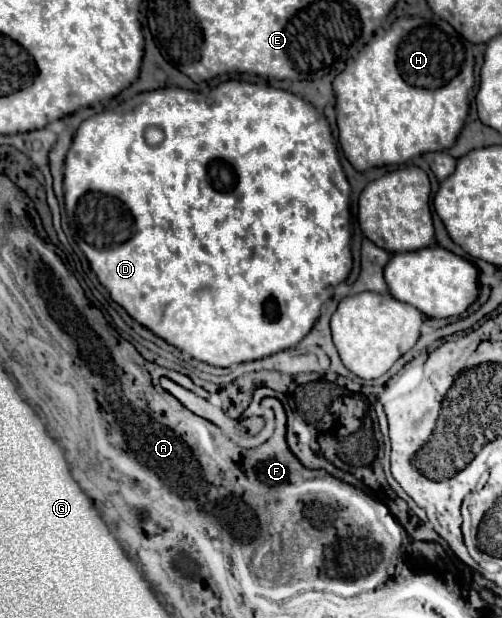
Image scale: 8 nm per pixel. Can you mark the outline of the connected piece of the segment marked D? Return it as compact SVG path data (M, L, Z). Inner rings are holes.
M237 79L219 83L206 95L181 87L165 87L139 93L133 99L111 108L111 111L97 113L83 121L65 159L65 209L69 225L75 231L77 245L87 255L91 269L107 287L111 299L119 303L137 323L151 329L155 335L159 335L179 351L185 351L191 357L215 367L231 367L295 347L319 319L321 307L327 299L331 299L335 285L345 281L351 271L351 187L339 163L337 145L333 141L329 123L325 137L325 121L325 115L299 95L269 85ZM149 127L159 127L165 133L161 145L149 145L145 141L143 133Z

